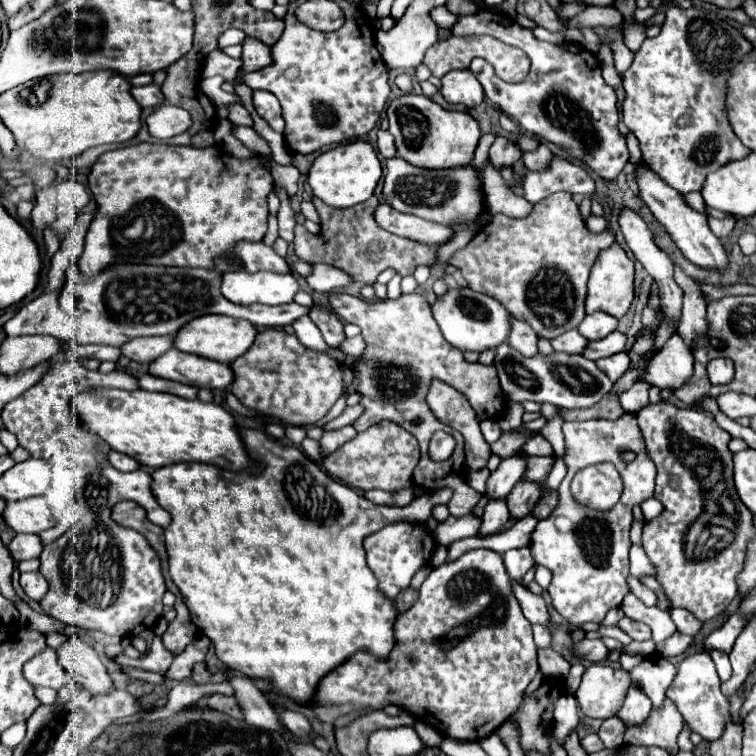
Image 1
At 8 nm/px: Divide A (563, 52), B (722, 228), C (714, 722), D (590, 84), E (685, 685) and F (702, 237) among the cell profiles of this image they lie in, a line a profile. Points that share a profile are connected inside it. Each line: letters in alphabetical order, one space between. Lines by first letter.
A D
B
C E
F

